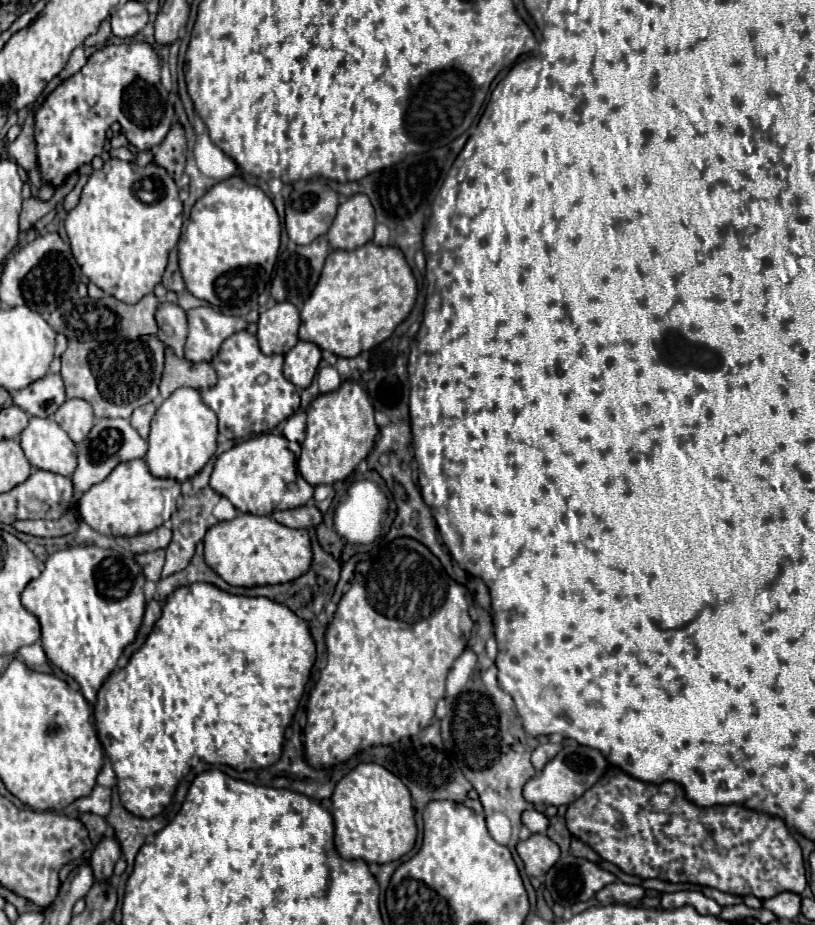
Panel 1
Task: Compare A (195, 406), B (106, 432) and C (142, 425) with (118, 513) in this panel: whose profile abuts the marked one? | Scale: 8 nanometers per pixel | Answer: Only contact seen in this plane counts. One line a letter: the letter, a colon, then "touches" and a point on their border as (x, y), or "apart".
A: touches (156, 475)
B: touches (109, 473)
C: apart

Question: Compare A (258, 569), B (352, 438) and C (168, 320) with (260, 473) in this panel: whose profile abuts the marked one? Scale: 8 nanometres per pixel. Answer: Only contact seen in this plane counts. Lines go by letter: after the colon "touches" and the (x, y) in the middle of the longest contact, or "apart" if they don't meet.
A: touches (254, 513)
B: touches (302, 475)
C: apart

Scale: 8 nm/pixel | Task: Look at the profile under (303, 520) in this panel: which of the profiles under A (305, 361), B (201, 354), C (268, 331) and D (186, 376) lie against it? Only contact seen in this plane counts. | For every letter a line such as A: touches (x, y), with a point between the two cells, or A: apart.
A: apart
B: apart
C: apart
D: apart

